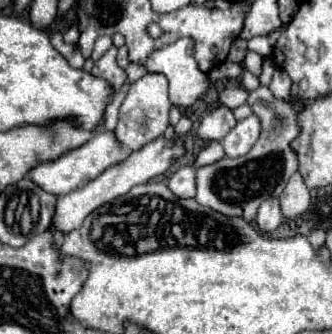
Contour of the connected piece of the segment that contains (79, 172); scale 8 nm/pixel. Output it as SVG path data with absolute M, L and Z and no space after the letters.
M97 131L93 135L93 139L83 143L81 147L77 147L73 151L67 151L65 155L53 159L53 161L39 161L33 169L29 169L27 177L31 181L35 181L41 189L45 189L47 193L67 195L69 191L75 191L77 187L87 185L87 181L93 181L95 177L99 177L99 173L103 173L103 169L123 161L123 157L127 157L127 153L123 151L123 147L117 141L115 133L111 133L111 131Z

